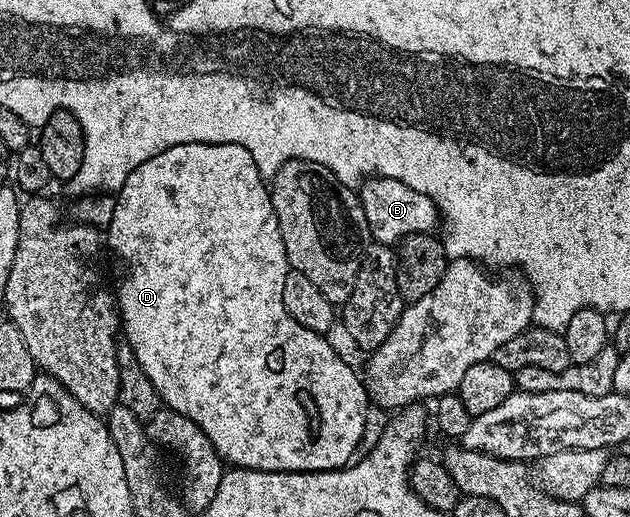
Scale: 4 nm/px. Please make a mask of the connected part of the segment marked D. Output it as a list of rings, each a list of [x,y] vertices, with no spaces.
[[[205,141],[168,147],[168,151],[152,155],[148,163],[140,163],[140,167],[130,173],[116,194],[115,214],[108,228],[108,244],[119,262],[126,266],[122,296],[117,299],[121,332],[132,351],[136,351],[136,359],[140,367],[144,367],[144,375],[152,379],[152,387],[156,387],[163,406],[180,415],[188,415],[188,419],[192,419],[192,423],[208,435],[212,447],[216,447],[227,466],[273,473],[321,473],[340,469],[351,464],[352,458],[359,452],[358,444],[366,433],[366,387],[359,370],[357,373],[326,342],[323,334],[300,327],[300,323],[288,315],[288,307],[284,307],[284,279],[291,272],[290,262],[286,260],[284,239],[280,235],[272,199],[250,201],[250,169],[258,168],[244,147],[236,143],[210,145]]]

